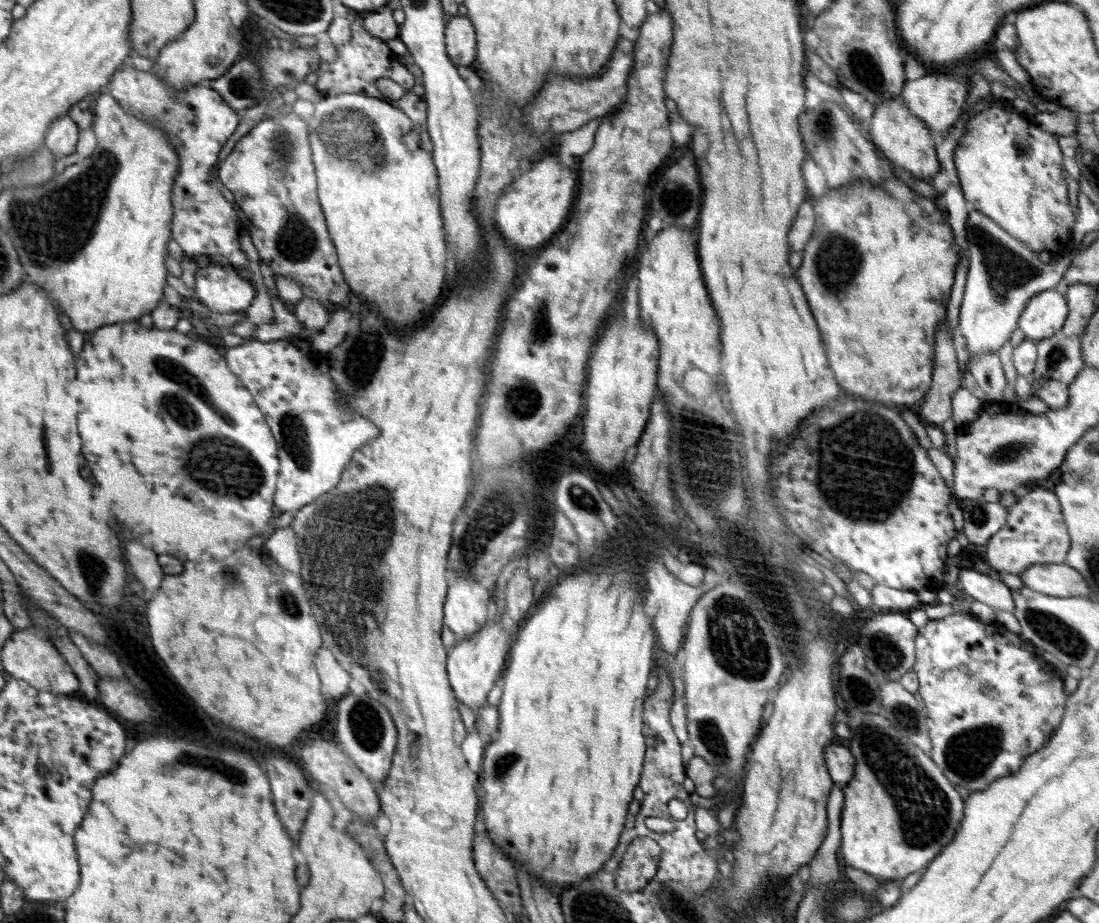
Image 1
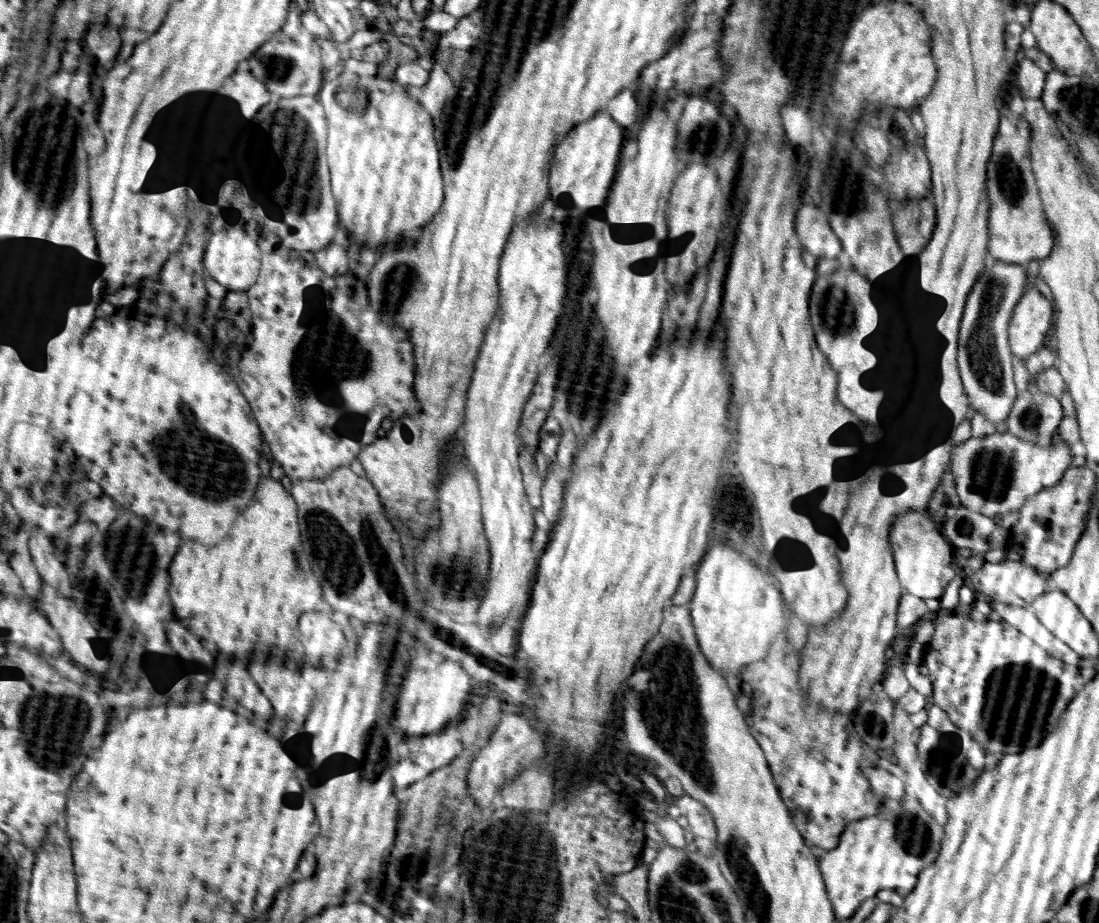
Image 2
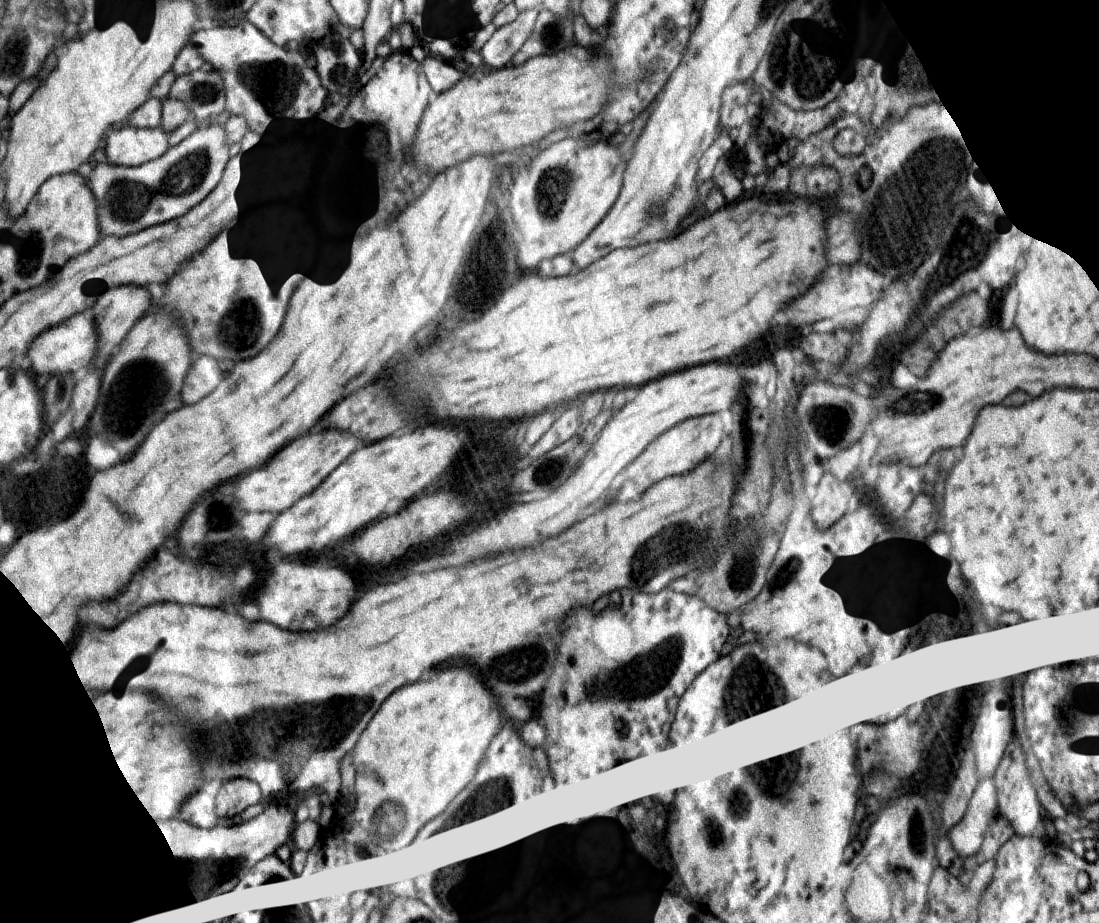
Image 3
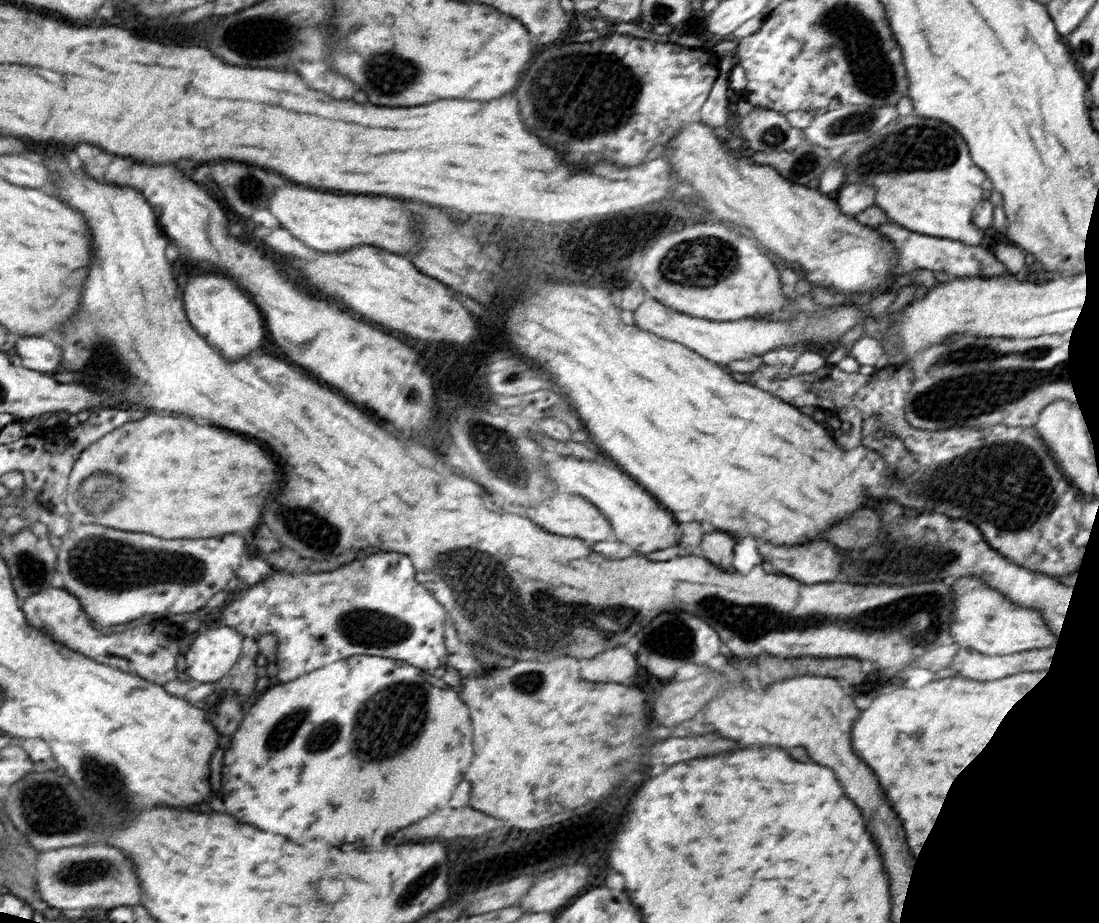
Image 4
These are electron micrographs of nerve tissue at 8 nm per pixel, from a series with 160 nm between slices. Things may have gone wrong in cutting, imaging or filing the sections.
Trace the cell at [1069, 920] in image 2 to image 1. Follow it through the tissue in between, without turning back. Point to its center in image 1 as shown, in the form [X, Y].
[1090, 913]

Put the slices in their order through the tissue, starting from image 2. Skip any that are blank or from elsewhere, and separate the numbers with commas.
2, 3, 4, 1

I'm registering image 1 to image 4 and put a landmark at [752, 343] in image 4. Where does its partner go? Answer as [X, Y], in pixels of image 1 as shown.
[682, 706]

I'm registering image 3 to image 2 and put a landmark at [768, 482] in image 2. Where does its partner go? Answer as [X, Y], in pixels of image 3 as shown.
[431, 271]

